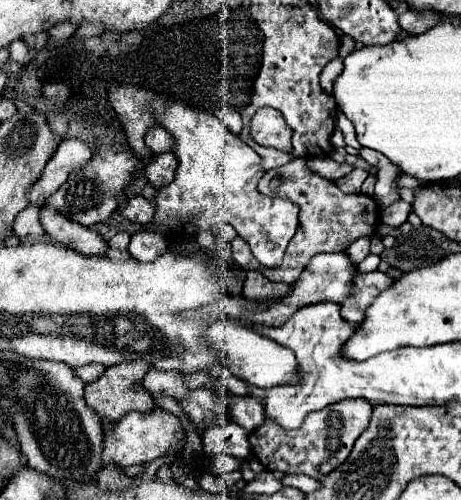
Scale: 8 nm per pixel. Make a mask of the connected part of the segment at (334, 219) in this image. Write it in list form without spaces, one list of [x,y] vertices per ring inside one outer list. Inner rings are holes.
[[[293,160],[281,168],[273,168],[271,172],[267,172],[261,182],[259,182],[259,190],[267,196],[281,196],[281,198],[289,198],[291,202],[295,202],[301,212],[299,212],[299,230],[295,232],[293,240],[289,242],[287,250],[285,250],[285,258],[281,262],[281,266],[275,268],[265,268],[261,266],[249,246],[245,246],[245,242],[241,238],[235,238],[233,244],[233,258],[235,262],[243,268],[243,270],[257,270],[261,272],[265,278],[269,278],[271,282],[285,282],[291,284],[295,282],[295,278],[301,274],[301,270],[307,266],[307,262],[319,254],[319,252],[343,252],[353,240],[363,238],[363,236],[371,236],[375,232],[375,226],[379,222],[379,208],[377,202],[365,194],[345,194],[335,182],[311,172],[305,166],[305,160]],[[279,176],[281,178],[281,190],[273,192],[269,182]]]

